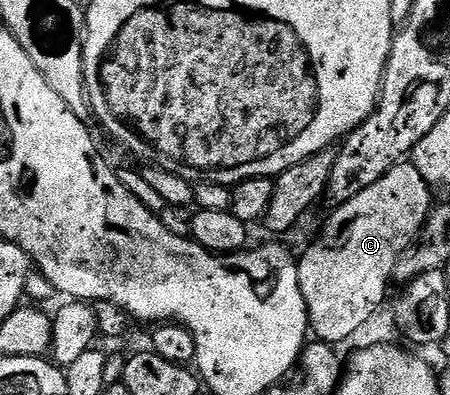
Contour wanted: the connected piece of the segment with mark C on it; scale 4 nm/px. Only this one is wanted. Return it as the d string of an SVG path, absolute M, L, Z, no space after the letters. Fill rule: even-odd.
M401 163L386 171L378 183L366 187L366 191L358 191L354 199L331 210L332 218L325 223L316 242L298 257L298 279L302 287L302 299L306 303L308 323L311 332L321 342L339 346L339 341L354 336L379 311L384 292L388 289L388 280L393 280L402 251L410 247L420 228L428 222L428 215L434 208L432 194L433 190L415 167L411 163Z

